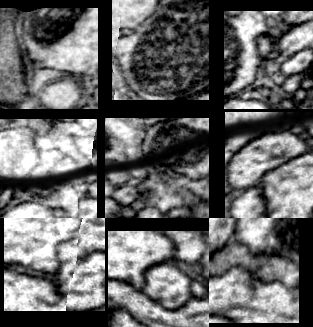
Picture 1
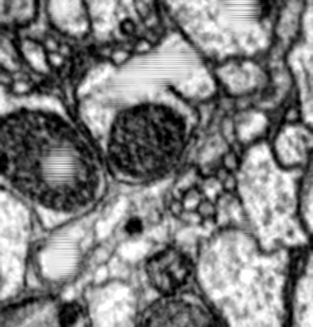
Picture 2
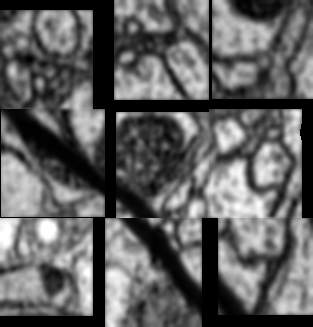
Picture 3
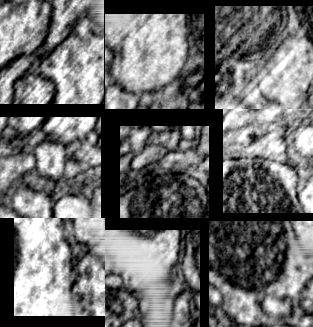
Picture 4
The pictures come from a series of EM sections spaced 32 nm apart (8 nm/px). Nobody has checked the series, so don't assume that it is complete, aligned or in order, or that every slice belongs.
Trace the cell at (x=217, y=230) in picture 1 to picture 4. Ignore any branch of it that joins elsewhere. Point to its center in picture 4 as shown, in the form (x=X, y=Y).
(x=34, y=206)

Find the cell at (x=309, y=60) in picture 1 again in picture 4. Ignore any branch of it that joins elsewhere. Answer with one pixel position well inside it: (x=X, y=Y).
(x=180, y=326)

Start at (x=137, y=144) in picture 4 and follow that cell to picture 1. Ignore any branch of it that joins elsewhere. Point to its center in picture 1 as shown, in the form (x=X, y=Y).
(x=125, y=195)

